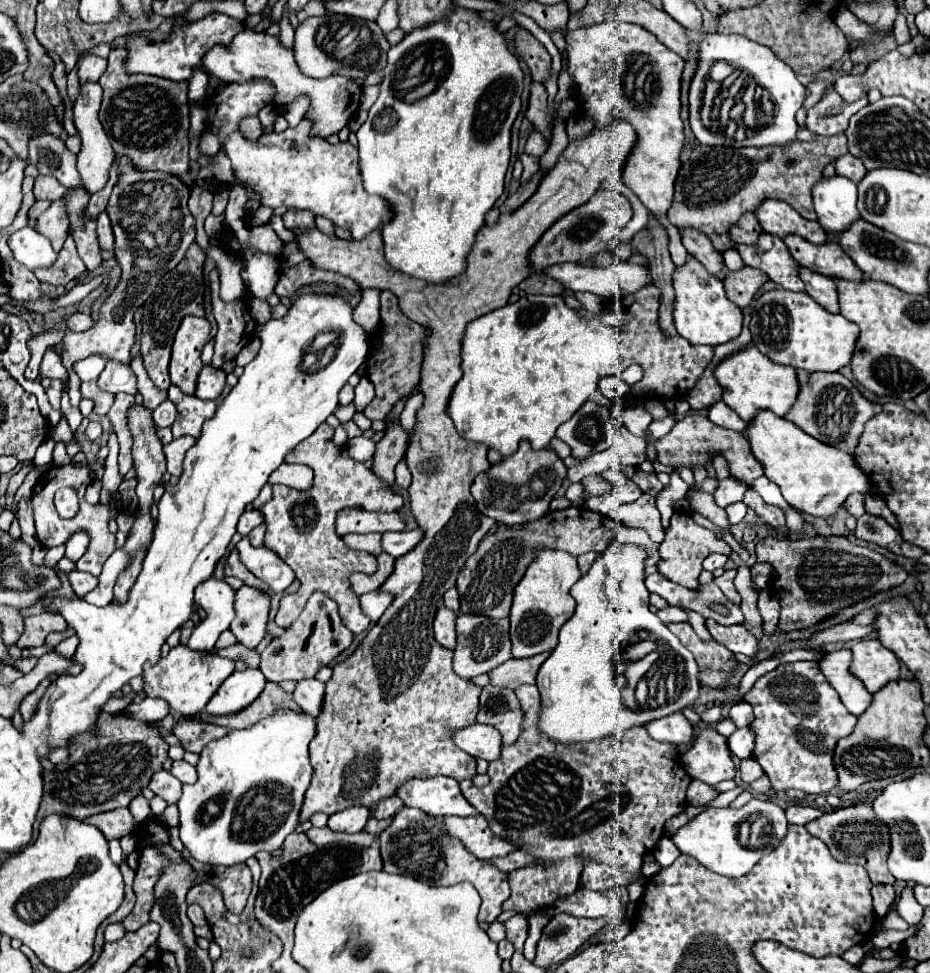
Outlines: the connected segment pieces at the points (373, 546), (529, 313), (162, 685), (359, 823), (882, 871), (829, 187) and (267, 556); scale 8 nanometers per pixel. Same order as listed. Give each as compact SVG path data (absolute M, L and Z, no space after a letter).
M370 533L370 535L344 535L344 541L352 549L364 549L364 551L370 551L374 555L380 555L382 553L380 537L382 535L376 535L376 533Z
M526 295L526 297L520 297L516 303L508 303L500 309L494 309L482 317L478 317L476 321L472 321L468 327L466 327L466 333L464 333L464 339L462 339L462 379L456 383L454 391L452 391L452 397L450 397L450 405L448 405L448 413L458 429L460 435L464 435L466 439L472 439L472 441L478 441L478 443L484 443L486 447L492 447L496 451L502 453L502 457L508 457L512 455L516 449L518 449L518 443L522 439L528 439L532 443L532 449L540 451L540 449L546 449L550 439L554 437L556 429L566 423L582 405L584 401L596 391L598 387L598 355L596 355L596 343L594 343L594 335L597 337L603 337L603 330L605 325L588 325L586 319L582 315L578 315L574 309L570 309L566 303L564 303L564 297L562 295Z
M176 645L170 649L168 657L162 657L154 665L146 665L144 679L144 693L148 697L164 699L174 713L184 717L194 717L204 711L210 697L222 685L222 681L234 671L234 661L220 657L214 651L190 651L186 645Z
M350 807L346 811L330 815L328 827L340 833L360 833L366 827L370 811L366 807Z
M872 801L858 803L858 805L852 805L846 809L838 809L838 811L830 811L826 815L818 817L816 821L808 823L806 829L814 837L822 839L822 843L830 849L830 853L836 861L862 865L868 871L870 881L874 885L878 885L878 883L892 885L894 883L894 877L890 875L890 871L886 867L886 859L890 853L890 829L886 829L886 825L882 825L882 821L878 821L878 817L874 817Z
M834 175L832 179L820 179L812 189L812 197L818 223L832 235L832 241L860 219L856 209L856 185L846 177Z
M242 537L236 549L250 573L268 583L274 589L274 593L284 593L286 587L290 587L290 583L294 581L294 571L282 559L278 559L278 555L264 547L252 547L248 537Z

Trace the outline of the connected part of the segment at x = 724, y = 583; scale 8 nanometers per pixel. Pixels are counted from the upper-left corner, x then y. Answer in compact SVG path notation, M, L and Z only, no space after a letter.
M730 569L730 571L724 571L720 577L716 577L714 583L722 589L722 593L724 593L734 605L740 605L740 595L738 595L738 591L736 591L736 587L734 587L734 577L736 577L736 571Z

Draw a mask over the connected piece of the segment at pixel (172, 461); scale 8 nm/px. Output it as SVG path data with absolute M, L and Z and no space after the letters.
M180 437L174 439L172 443L164 445L164 453L166 453L166 461L168 461L168 473L172 473L174 477L182 475L182 461L186 451L194 445L194 437Z

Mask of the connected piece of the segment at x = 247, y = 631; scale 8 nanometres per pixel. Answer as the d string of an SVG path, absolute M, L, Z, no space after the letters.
M242 585L234 597L234 609L236 617L230 623L230 631L236 635L238 643L248 649L256 649L266 635L270 597L258 589Z

